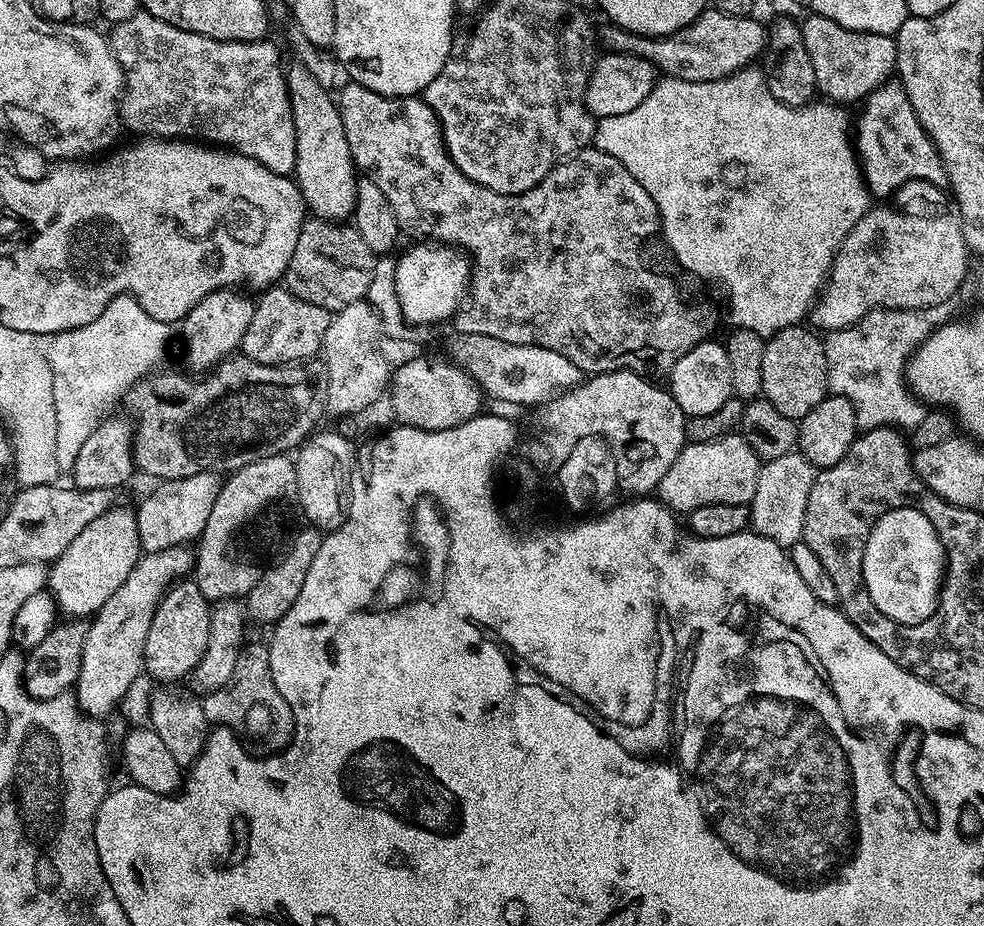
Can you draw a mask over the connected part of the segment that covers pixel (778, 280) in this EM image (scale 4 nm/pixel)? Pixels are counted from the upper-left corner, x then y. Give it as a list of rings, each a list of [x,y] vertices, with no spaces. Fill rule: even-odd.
[[[747,71],[736,72],[726,80],[710,82],[657,79],[654,90],[650,90],[650,94],[646,94],[646,98],[642,98],[642,103],[634,106],[634,110],[627,114],[599,117],[594,147],[618,158],[618,162],[622,162],[622,166],[626,166],[626,170],[630,170],[630,174],[634,174],[634,178],[642,182],[642,190],[646,190],[646,194],[654,198],[654,206],[660,215],[659,231],[662,236],[664,232],[664,240],[668,243],[669,250],[676,255],[677,262],[686,271],[724,287],[724,292],[728,295],[728,316],[733,320],[731,323],[738,328],[754,330],[754,334],[767,338],[779,328],[799,325],[803,321],[800,319],[809,315],[818,299],[818,293],[827,281],[832,260],[846,234],[854,230],[854,226],[868,211],[870,193],[862,179],[862,165],[856,159],[856,150],[850,139],[850,116],[844,113],[847,111],[843,107],[832,102],[813,102],[802,108],[791,108],[778,102],[778,98],[770,94],[763,75],[748,75]]]

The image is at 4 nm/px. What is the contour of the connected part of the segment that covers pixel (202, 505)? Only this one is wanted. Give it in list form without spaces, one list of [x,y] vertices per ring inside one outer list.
[[[215,472],[190,474],[190,478],[165,480],[135,509],[140,547],[145,553],[170,550],[179,544],[188,546],[200,539],[214,500],[220,493],[221,477]]]

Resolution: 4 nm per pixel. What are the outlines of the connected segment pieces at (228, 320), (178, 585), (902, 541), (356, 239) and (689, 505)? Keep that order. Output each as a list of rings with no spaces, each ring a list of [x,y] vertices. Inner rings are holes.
[[[235,287],[214,290],[184,317],[184,360],[193,368],[189,368],[193,373],[207,373],[239,349],[246,326],[250,326],[250,318],[254,318],[256,309],[253,297],[243,296],[240,292],[243,291]]]
[[[181,578],[168,589],[168,593],[160,599],[160,604],[154,614],[154,622],[150,622],[150,634],[146,634],[144,647],[144,666],[147,675],[156,680],[180,680],[187,677],[198,666],[202,654],[206,650],[206,638],[210,630],[210,601],[202,594],[192,578]]]
[[[912,507],[887,511],[872,527],[863,552],[863,578],[874,606],[900,625],[916,625],[932,617],[932,611],[937,607],[934,605],[934,597],[941,593],[945,567],[945,545],[939,541],[939,536],[928,518]]]
[[[319,218],[305,219],[298,234],[298,246],[294,246],[294,258],[290,258],[288,271],[284,273],[282,280],[289,292],[298,298],[310,302],[314,306],[322,306],[330,314],[340,312],[346,306],[365,299],[372,288],[372,279],[376,276],[377,253],[362,242],[362,234],[348,222],[333,222]]]
[[[739,434],[723,436],[714,442],[685,443],[678,458],[674,458],[674,466],[670,466],[662,478],[658,499],[677,514],[693,512],[698,510],[698,506],[751,505],[761,467],[760,457],[750,450],[744,437]]]

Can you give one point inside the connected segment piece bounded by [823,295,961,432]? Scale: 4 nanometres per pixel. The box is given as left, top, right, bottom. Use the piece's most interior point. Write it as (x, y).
(866, 362)

